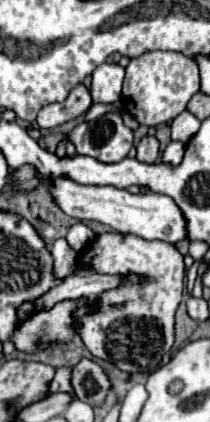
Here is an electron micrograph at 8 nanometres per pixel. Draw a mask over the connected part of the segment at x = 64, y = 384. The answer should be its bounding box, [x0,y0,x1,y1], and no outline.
[51,366,73,394]

